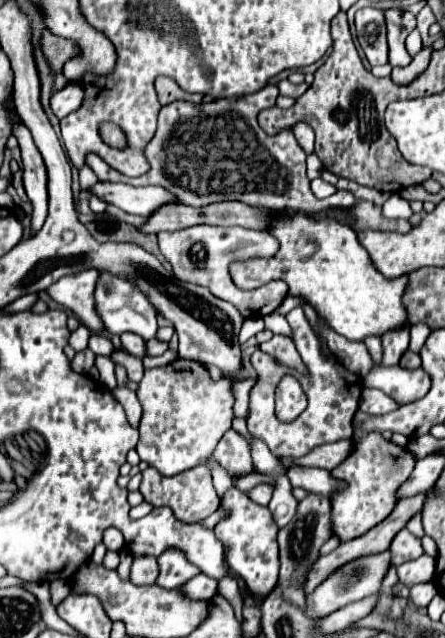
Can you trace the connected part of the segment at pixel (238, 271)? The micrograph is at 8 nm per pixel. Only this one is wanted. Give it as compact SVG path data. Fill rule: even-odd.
M288 212L272 222L270 234L280 242L276 256L230 266L232 280L238 288L252 290L270 280L284 280L290 286L288 294L306 298L334 332L354 342L410 326L404 304L408 274L402 274L402 278L378 274L378 268L370 262L370 254L366 254L358 242L358 234L350 226L336 220L312 220L302 212Z

